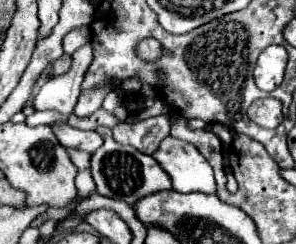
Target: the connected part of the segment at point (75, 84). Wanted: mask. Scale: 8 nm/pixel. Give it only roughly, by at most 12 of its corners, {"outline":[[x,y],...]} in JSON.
{"outline":[[92,46],[74,52],[68,74],[46,80],[34,108],[72,114]]}

